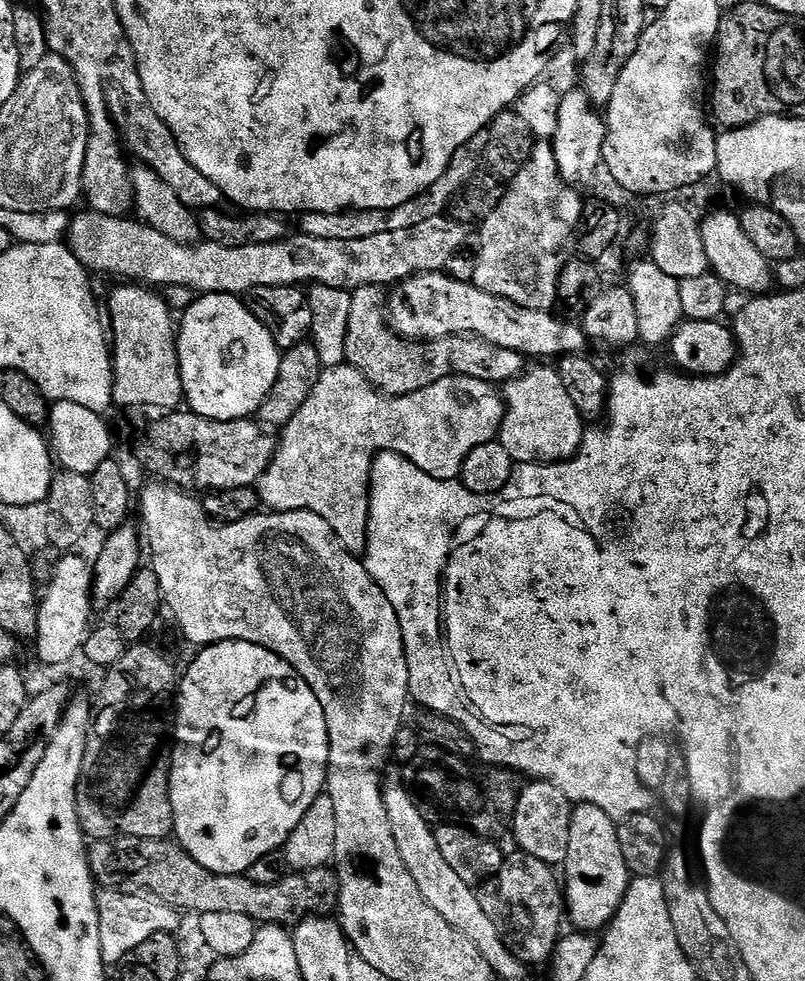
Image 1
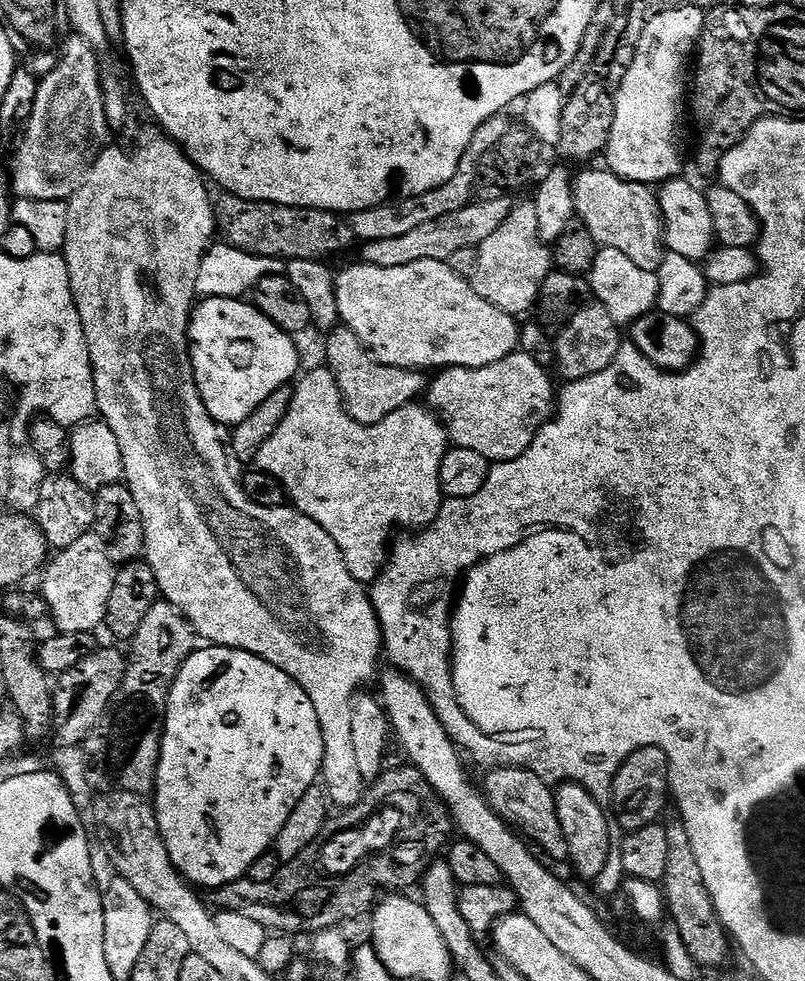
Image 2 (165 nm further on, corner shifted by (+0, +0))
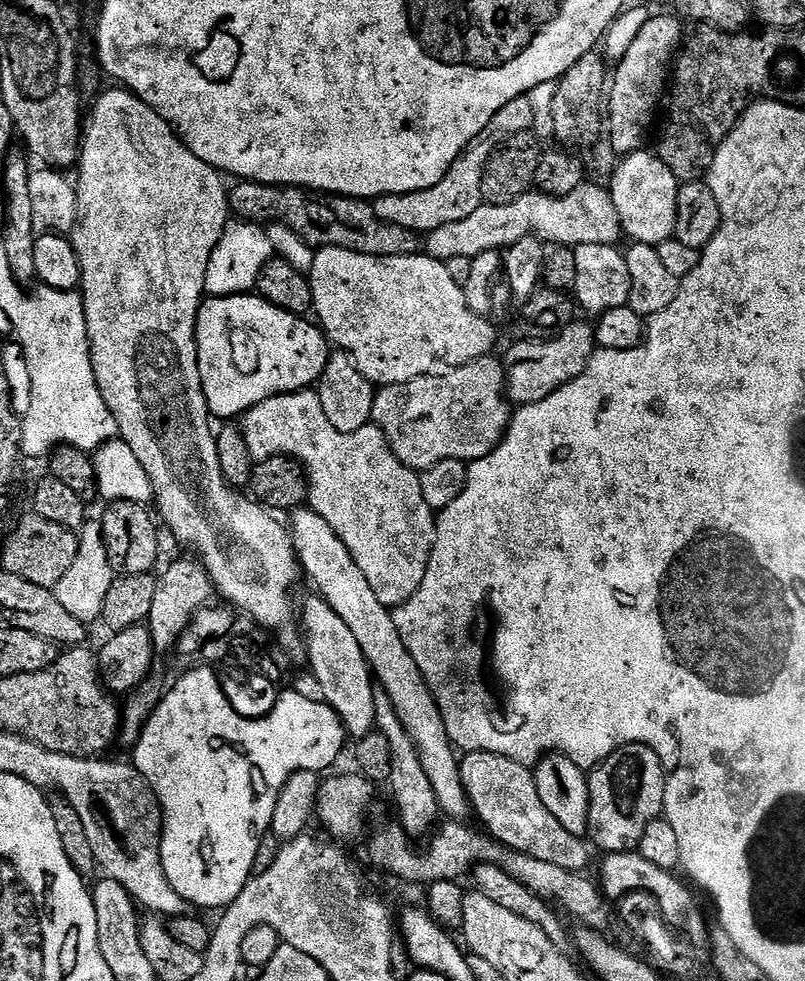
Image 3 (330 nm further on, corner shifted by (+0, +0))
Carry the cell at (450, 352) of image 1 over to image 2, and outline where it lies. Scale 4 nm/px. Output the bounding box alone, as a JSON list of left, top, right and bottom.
[326,326,430,423]

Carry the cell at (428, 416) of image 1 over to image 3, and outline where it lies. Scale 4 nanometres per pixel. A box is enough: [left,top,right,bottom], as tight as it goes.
[242,390,437,610]

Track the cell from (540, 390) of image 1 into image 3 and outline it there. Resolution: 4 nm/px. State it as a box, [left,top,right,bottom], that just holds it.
[371,354,514,474]

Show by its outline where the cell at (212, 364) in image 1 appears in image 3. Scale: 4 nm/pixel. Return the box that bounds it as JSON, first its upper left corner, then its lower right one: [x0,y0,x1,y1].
[196,294,330,422]

